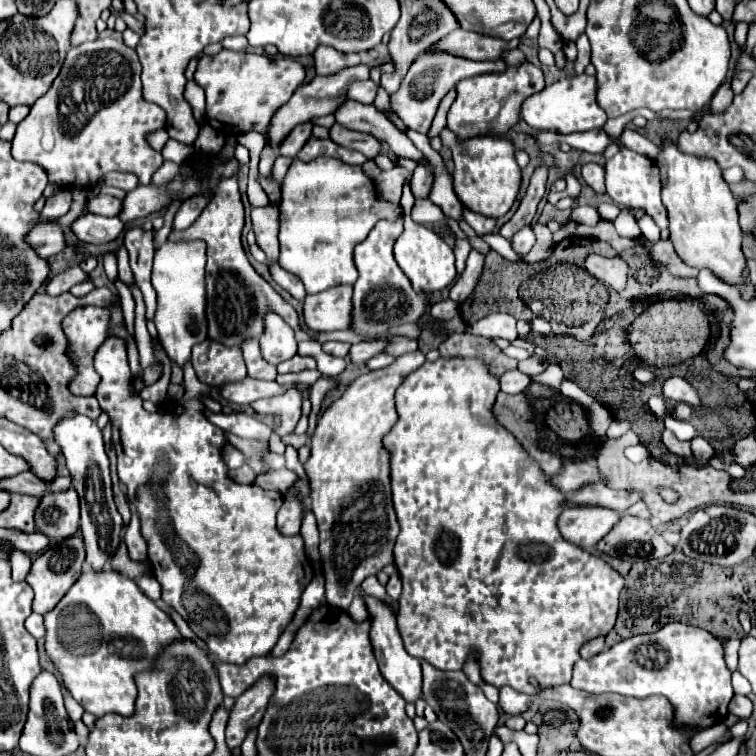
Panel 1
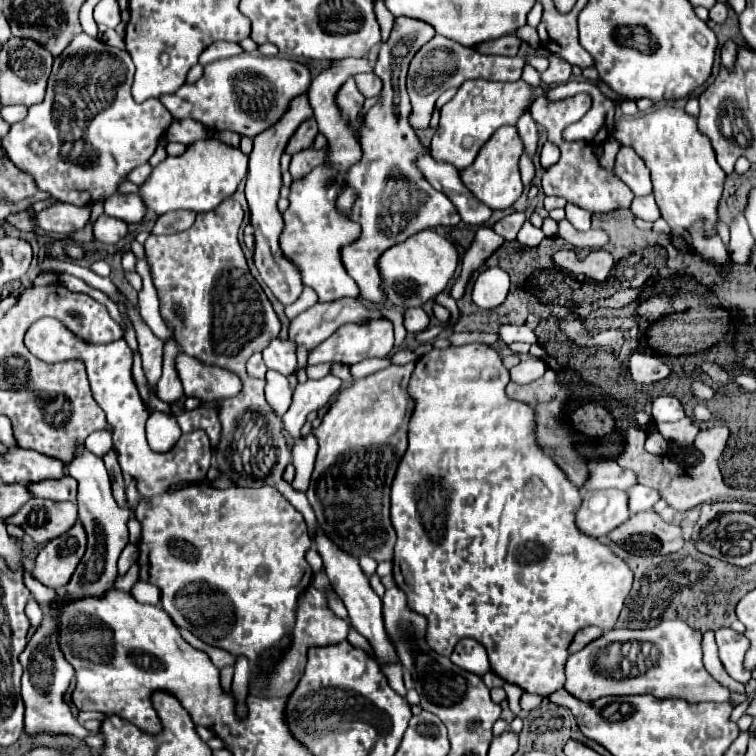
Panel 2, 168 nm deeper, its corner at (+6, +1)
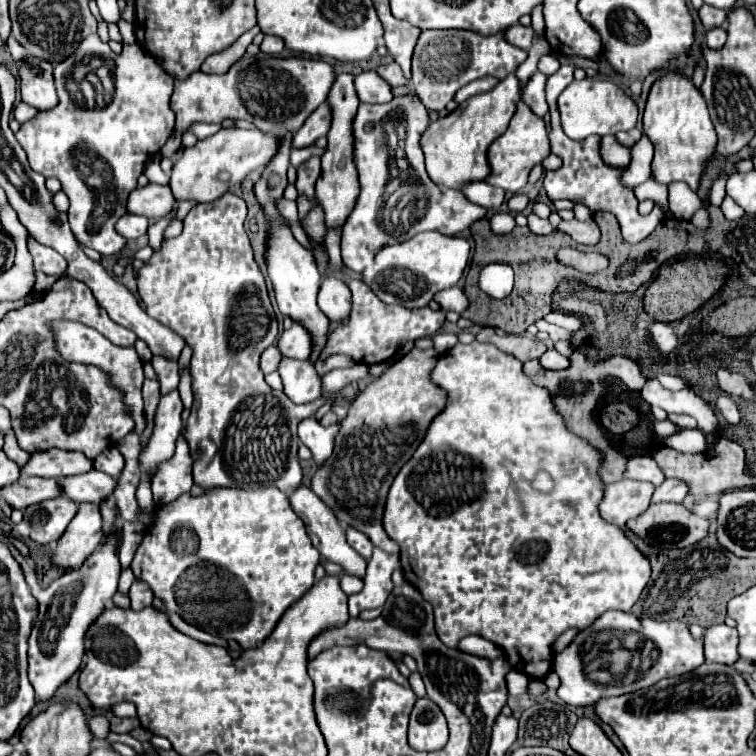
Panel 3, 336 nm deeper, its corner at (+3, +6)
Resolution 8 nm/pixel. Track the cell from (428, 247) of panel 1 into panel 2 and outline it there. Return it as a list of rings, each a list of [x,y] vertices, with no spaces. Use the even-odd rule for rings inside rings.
[[[432,229],[418,231],[406,241],[386,249],[378,259],[378,267],[384,279],[384,291],[390,305],[398,307],[422,307],[434,299],[450,281],[458,267],[458,251],[454,243]]]

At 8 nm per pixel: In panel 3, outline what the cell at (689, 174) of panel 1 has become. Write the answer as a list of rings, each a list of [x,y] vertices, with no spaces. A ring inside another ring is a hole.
[[[667,72],[653,82],[643,114],[643,132],[655,146],[653,158],[655,180],[661,184],[681,180],[687,182],[693,190],[697,190],[705,164],[715,150],[717,134],[709,118],[705,98],[701,90],[695,88],[689,76]]]

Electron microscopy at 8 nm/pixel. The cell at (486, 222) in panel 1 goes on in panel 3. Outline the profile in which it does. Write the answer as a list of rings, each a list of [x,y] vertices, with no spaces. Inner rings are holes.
[[[471,182],[471,184],[465,186],[463,194],[471,202],[475,202],[479,206],[485,206],[487,210],[497,210],[505,200],[505,190],[489,186],[487,182]]]

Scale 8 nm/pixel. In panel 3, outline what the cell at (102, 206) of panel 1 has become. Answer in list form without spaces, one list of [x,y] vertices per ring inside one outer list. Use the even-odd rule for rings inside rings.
[[[147,184],[143,188],[135,188],[129,194],[129,202],[127,202],[127,210],[131,214],[139,214],[145,216],[149,220],[159,220],[167,214],[173,212],[175,208],[175,198],[173,192],[169,190],[169,186],[161,186],[161,184]]]

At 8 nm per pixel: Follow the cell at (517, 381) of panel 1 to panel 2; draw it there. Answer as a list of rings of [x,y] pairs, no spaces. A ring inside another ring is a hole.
[[[530,357],[530,359],[520,361],[516,367],[510,369],[510,379],[514,383],[530,383],[530,381],[538,379],[544,371],[546,371],[546,365],[540,359]]]

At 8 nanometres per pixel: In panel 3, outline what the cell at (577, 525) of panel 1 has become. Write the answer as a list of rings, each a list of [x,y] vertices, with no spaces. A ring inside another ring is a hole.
[[[619,480],[605,486],[605,496],[601,500],[601,516],[607,522],[625,526],[629,520],[643,514],[653,496],[655,486],[639,480]]]

